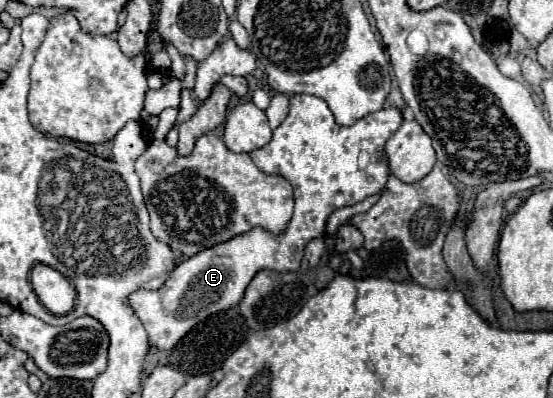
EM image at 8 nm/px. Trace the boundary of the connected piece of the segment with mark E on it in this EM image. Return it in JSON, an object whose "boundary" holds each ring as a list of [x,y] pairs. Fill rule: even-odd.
{"boundary":[[[309,94],[291,96],[291,110],[273,130],[273,140],[267,146],[249,152],[259,170],[283,176],[293,186],[295,212],[291,222],[279,236],[265,228],[251,228],[251,232],[243,232],[243,236],[233,236],[223,244],[205,248],[203,252],[185,258],[171,272],[163,288],[141,288],[131,292],[125,302],[143,322],[151,346],[171,350],[193,326],[207,320],[211,314],[237,306],[257,272],[295,272],[301,264],[307,242],[313,238],[325,240],[325,222],[333,210],[353,206],[383,190],[389,178],[383,146],[401,122],[401,112],[393,106],[385,106],[383,110],[357,120],[353,126],[343,128],[333,120],[323,98]],[[359,154],[367,158],[365,166],[359,166]]]}

